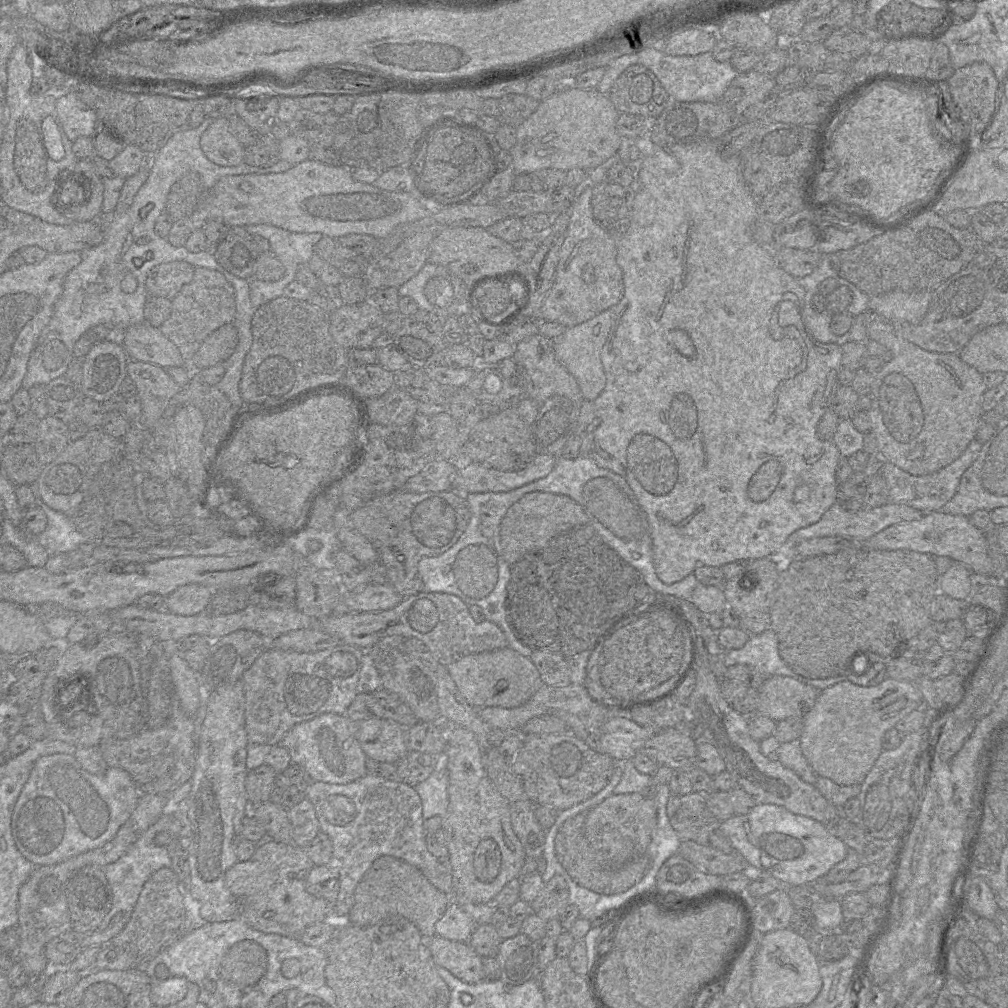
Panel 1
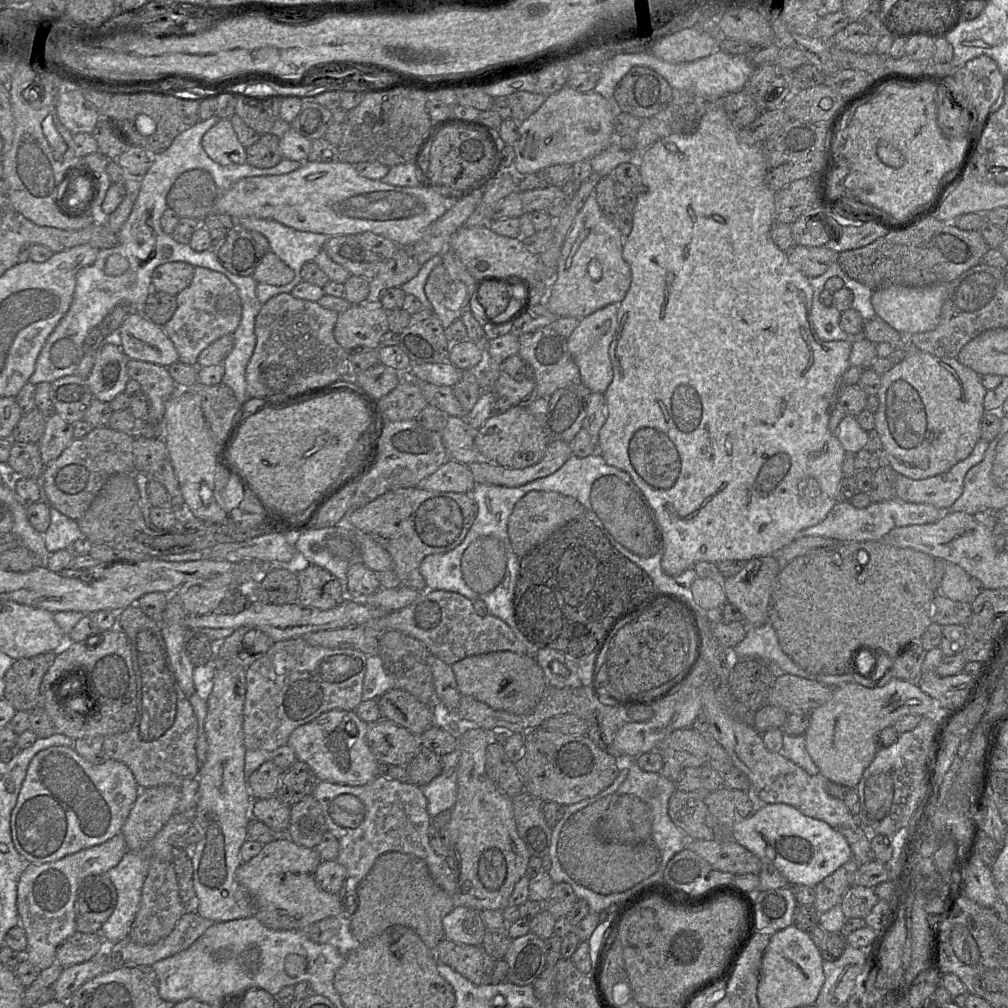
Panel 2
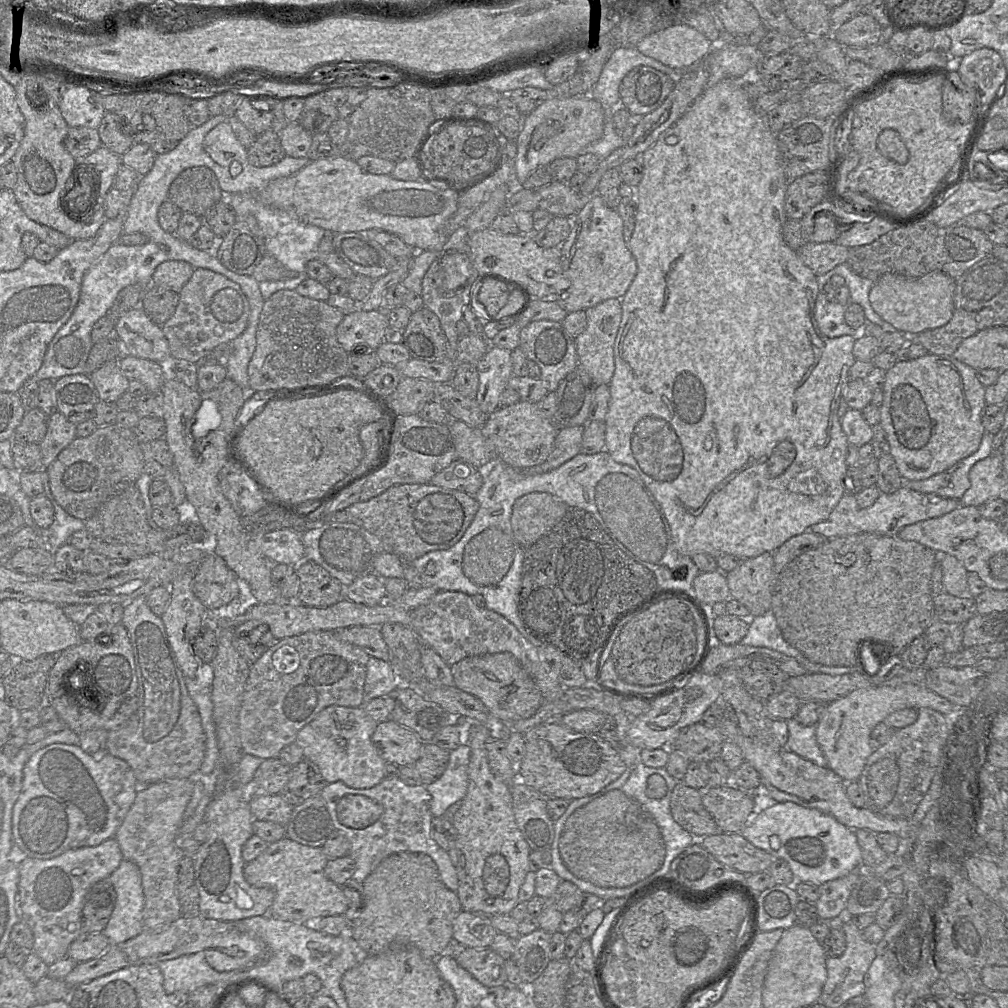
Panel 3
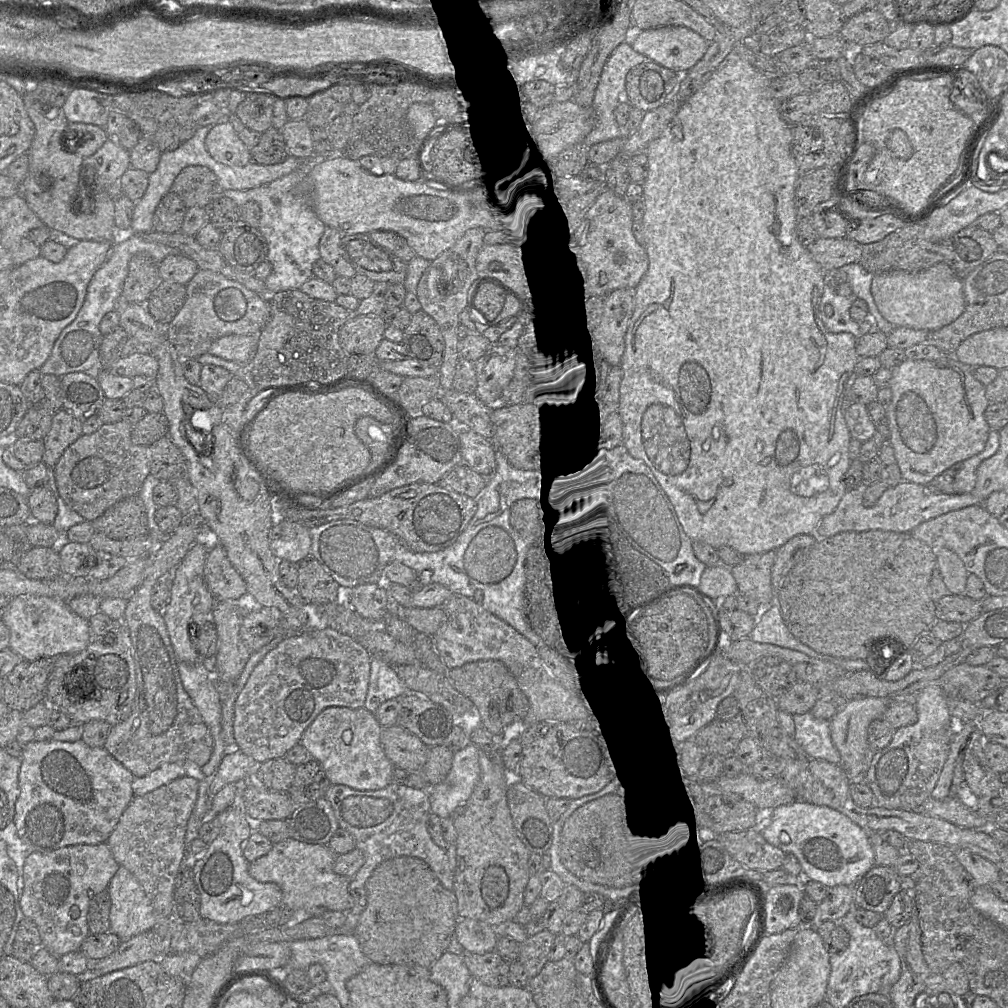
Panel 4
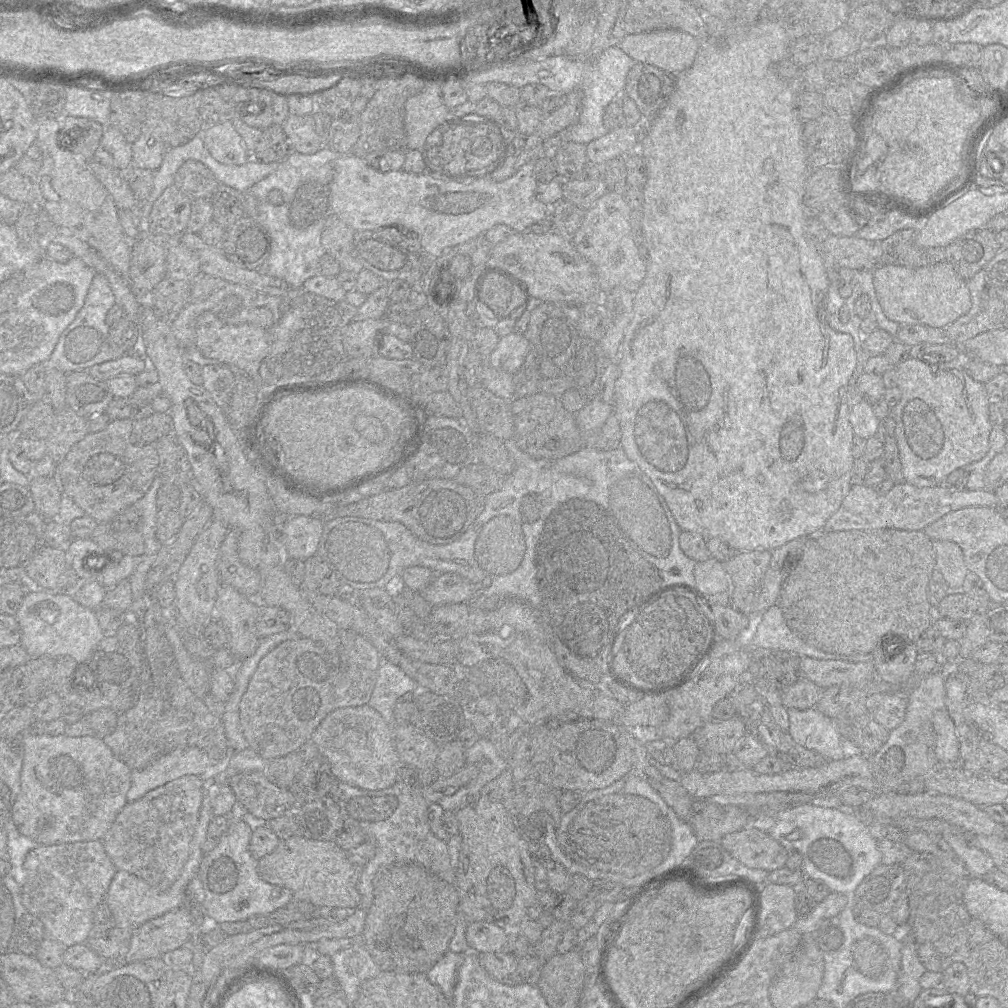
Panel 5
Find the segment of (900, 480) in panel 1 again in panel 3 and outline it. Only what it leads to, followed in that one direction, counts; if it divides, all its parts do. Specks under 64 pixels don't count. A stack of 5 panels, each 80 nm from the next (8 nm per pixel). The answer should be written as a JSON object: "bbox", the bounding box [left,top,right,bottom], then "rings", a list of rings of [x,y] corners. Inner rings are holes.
{"bbox":[903,433,993,500],"rings":[[[985,433],[979,449],[974,454],[928,479],[921,481],[903,480],[903,486],[924,494],[935,494],[943,498],[960,500],[970,488],[969,472],[971,468],[990,455],[993,438],[993,435]]]}

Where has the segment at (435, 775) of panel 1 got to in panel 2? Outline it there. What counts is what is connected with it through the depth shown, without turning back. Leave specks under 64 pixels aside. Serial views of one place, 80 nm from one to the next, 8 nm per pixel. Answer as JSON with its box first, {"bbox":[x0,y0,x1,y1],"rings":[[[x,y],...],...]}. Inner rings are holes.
{"bbox":[421,751,460,817],"rings":[[[455,751],[441,756],[443,768],[431,782],[421,787],[427,799],[427,811],[432,817],[451,810],[457,799],[457,767],[460,752]]]}

